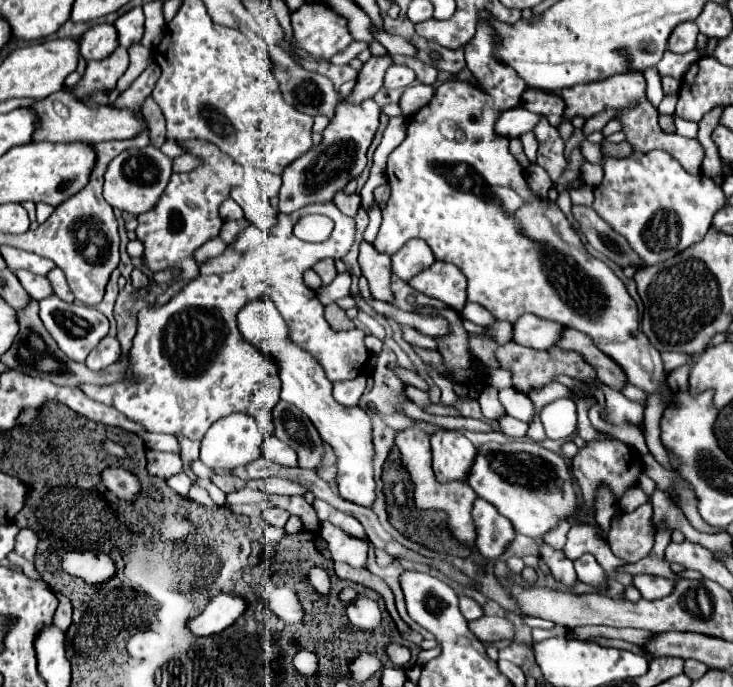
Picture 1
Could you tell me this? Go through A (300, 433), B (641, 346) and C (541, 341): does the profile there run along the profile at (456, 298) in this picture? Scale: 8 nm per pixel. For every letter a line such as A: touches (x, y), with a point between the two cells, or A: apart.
A: apart
B: touches (461, 270)
C: apart

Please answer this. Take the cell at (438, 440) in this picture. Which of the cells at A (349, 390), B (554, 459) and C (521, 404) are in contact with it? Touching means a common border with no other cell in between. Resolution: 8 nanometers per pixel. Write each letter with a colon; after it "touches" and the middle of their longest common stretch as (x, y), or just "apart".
A: apart
B: touches (470, 464)
C: apart

